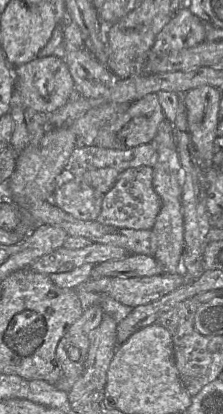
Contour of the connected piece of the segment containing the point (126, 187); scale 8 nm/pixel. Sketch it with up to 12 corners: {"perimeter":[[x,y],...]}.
{"perimeter":[[154,167],[122,172],[97,220],[151,230],[161,202]]}

